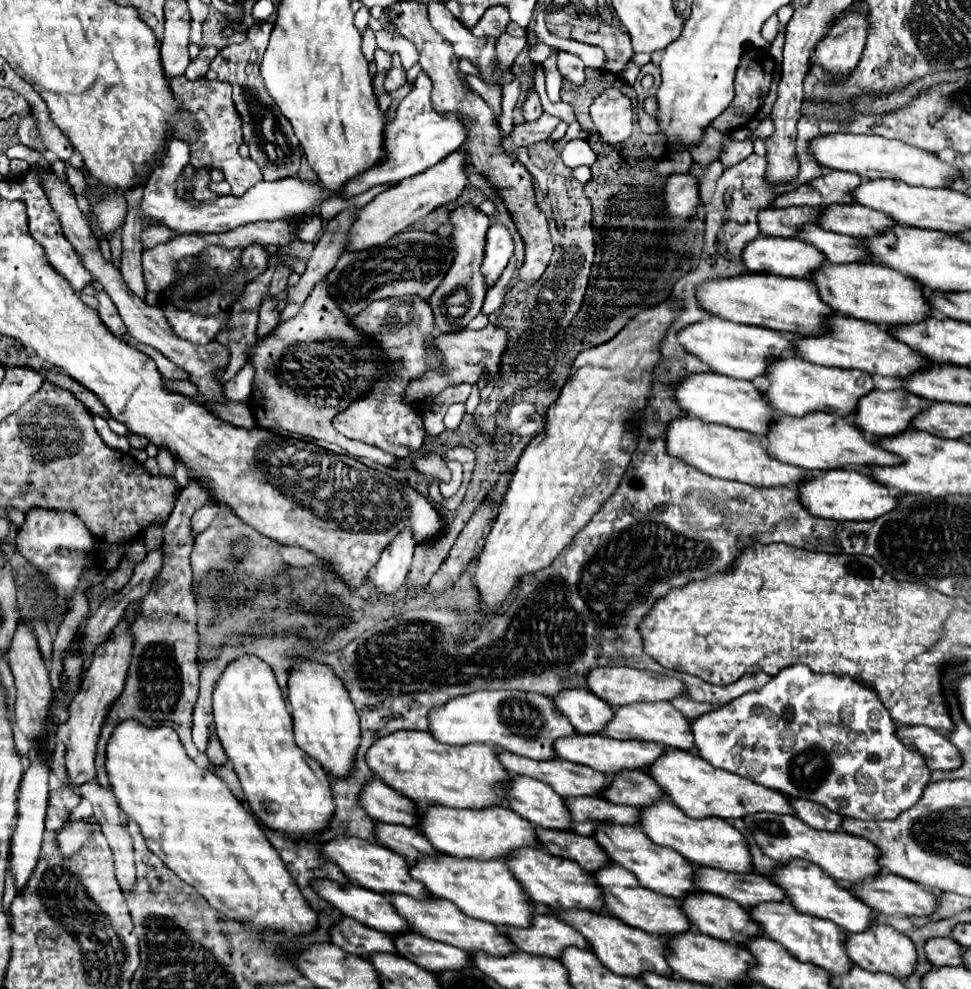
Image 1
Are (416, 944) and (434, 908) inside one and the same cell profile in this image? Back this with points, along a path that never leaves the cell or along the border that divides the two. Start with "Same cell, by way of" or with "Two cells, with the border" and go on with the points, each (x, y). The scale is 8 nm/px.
Two cells, with the border (411, 930), (431, 940), (451, 944), (451, 946), (470, 953)

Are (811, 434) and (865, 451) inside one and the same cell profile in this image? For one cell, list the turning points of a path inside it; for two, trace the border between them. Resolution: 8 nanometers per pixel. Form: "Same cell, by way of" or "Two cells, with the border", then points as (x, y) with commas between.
Same cell, by way of (810, 444), (831, 440)

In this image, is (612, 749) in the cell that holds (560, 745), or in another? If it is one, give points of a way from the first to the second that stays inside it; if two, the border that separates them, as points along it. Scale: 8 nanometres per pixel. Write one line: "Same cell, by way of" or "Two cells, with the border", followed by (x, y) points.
Same cell, by way of (582, 755), (610, 749)

